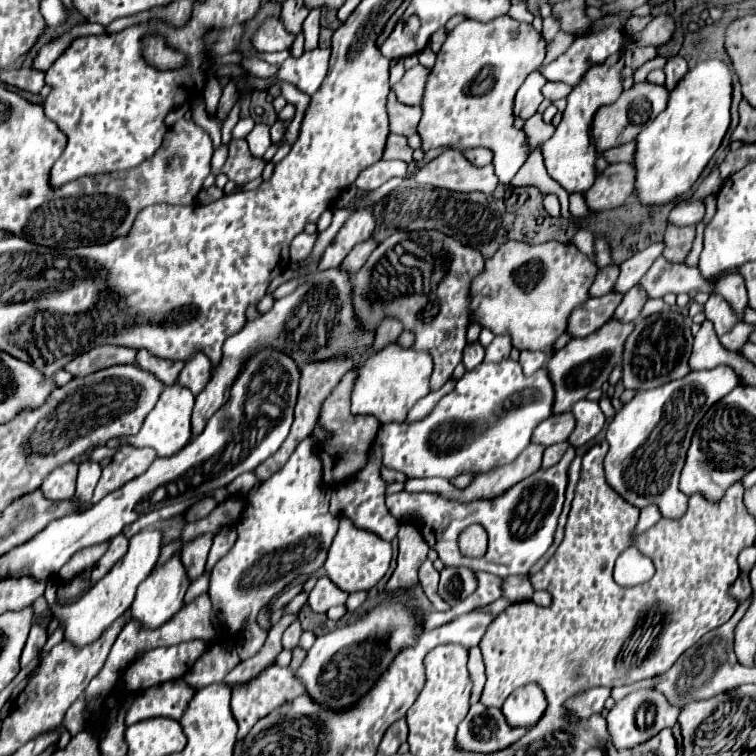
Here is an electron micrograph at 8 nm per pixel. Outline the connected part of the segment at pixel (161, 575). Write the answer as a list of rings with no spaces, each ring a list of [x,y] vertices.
[[[174,553],[174,557],[170,557],[168,563],[158,565],[150,573],[150,577],[146,577],[146,581],[138,585],[136,599],[134,599],[132,607],[130,607],[132,619],[138,619],[142,623],[142,627],[146,627],[146,629],[156,629],[156,627],[164,625],[182,607],[184,593],[186,593],[188,585],[190,585],[190,579],[188,579],[186,569],[184,569],[184,565],[180,561],[180,553]]]

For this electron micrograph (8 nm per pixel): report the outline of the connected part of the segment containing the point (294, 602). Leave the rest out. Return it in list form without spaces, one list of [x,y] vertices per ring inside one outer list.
[[[305,593],[298,594],[284,608],[283,615],[297,614],[299,612],[299,610],[303,607],[303,605],[307,602],[307,599],[308,599],[307,594],[305,594]]]

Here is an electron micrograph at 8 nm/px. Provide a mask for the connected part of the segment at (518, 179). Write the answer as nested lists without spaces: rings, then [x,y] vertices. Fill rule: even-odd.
[[[536,147],[528,161],[524,163],[524,167],[516,173],[516,177],[510,181],[512,187],[522,187],[522,185],[538,185],[542,191],[548,191],[548,193],[554,193],[558,199],[560,199],[560,205],[562,205],[562,217],[566,219],[572,219],[570,211],[568,211],[568,193],[554,181],[548,177],[546,173],[546,167],[544,167],[544,159],[542,159],[541,147]]]

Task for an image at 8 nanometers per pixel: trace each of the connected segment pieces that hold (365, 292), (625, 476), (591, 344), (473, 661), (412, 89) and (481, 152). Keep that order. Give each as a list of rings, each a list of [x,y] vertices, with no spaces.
[[[400,231],[390,235],[378,245],[370,255],[366,265],[354,275],[354,309],[358,321],[366,329],[376,329],[384,317],[396,317],[402,321],[404,329],[416,333],[416,351],[426,351],[434,359],[434,373],[430,379],[432,391],[440,389],[462,361],[462,349],[466,347],[466,327],[468,327],[468,303],[470,303],[470,283],[484,271],[484,257],[472,247],[440,233],[440,231]]]
[[[718,365],[710,371],[692,371],[684,379],[670,381],[658,389],[640,391],[634,395],[632,401],[628,401],[612,419],[606,431],[606,441],[610,443],[610,451],[604,459],[606,479],[612,485],[612,489],[630,505],[644,509],[648,505],[656,505],[666,519],[676,519],[686,513],[688,497],[678,489],[680,471],[686,461],[686,451],[690,447],[692,433],[704,413],[714,405],[714,401],[720,401],[720,397],[726,397],[734,387],[740,385],[740,377],[730,365]]]
[[[610,319],[598,331],[584,339],[572,339],[564,349],[556,351],[546,363],[548,373],[552,375],[552,385],[556,389],[556,401],[552,405],[554,415],[566,413],[576,401],[584,399],[592,389],[600,389],[602,383],[608,381],[610,371],[616,363],[622,361],[622,347],[626,337],[632,333],[634,323],[620,323]]]
[[[478,647],[470,649],[470,659],[468,659],[468,671],[470,671],[470,679],[474,683],[472,689],[472,697],[470,697],[470,705],[476,703],[480,699],[480,693],[484,689],[486,683],[486,675],[484,675],[484,661],[482,661],[482,653]]]
[[[416,65],[404,73],[404,77],[392,87],[398,101],[404,105],[420,105],[424,95],[424,85],[428,77],[428,69],[422,65]]]
[[[474,149],[472,153],[464,153],[464,157],[466,157],[470,163],[478,165],[478,167],[492,163],[492,153],[490,153],[488,149]]]

